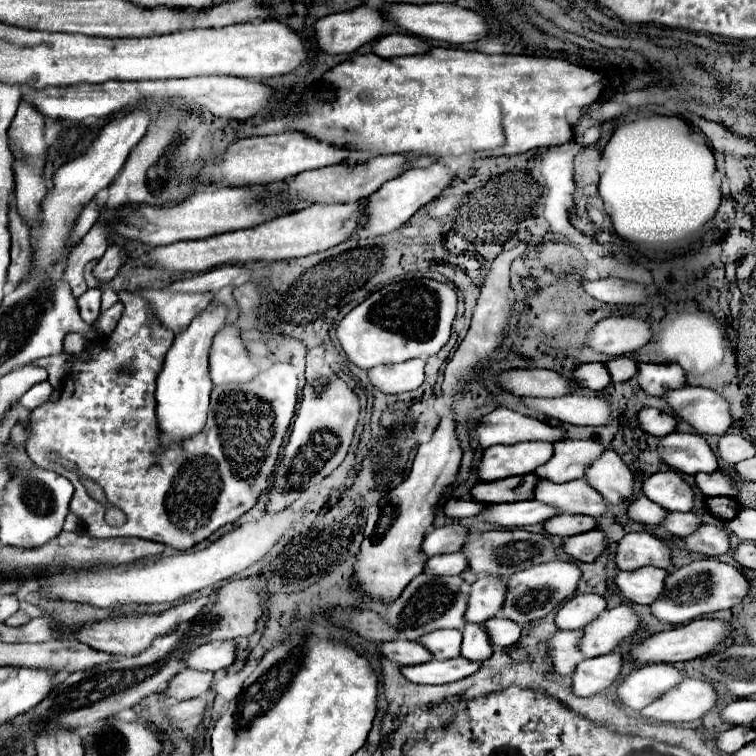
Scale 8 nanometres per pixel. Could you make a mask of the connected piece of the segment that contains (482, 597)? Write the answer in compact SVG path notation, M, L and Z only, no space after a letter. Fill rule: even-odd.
M497 575L479 577L469 591L469 607L465 613L465 621L469 623L485 623L487 619L495 617L507 595L507 585Z

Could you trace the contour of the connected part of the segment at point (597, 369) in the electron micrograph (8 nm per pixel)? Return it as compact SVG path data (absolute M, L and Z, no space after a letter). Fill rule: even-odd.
M585 363L585 365L577 367L575 369L575 381L593 389L593 391L601 391L613 383L605 363Z

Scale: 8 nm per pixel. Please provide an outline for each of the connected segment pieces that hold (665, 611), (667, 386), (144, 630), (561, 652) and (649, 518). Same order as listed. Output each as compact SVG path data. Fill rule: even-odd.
M701 559L701 561L693 561L673 571L667 577L665 589L661 597L651 605L651 611L659 621L683 625L683 623L697 619L699 615L715 613L721 609L731 609L743 597L747 597L747 593L749 593L749 581L737 567L727 565L719 559Z
M639 363L637 381L649 395L655 395L655 397L663 397L669 391L681 389L687 385L685 371L681 369L679 363L665 363L665 365Z
M201 597L197 601L187 601L183 605L177 605L177 607L171 607L159 615L119 615L119 617L113 617L113 619L107 619L107 621L99 621L99 623L91 623L91 625L85 625L83 629L77 631L77 639L89 647L93 647L95 651L103 651L103 653L109 653L109 655L115 655L115 657L135 657L139 653L143 653L151 641L155 637L161 637L161 635L169 635L173 631L177 631L177 625L181 621L189 621L193 619L207 603L209 599L207 597Z
M557 631L553 639L549 641L551 657L553 657L553 667L561 675L573 675L577 665L585 659L579 641L583 637L583 631Z
M637 497L635 501L631 501L627 505L627 515L633 519L633 521L639 521L639 523L649 523L649 525L661 525L663 517L665 517L665 509L655 505L653 501L649 501L647 497Z

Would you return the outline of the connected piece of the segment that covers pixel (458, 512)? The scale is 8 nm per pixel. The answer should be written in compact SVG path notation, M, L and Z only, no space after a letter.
M465 497L465 499L449 499L445 503L443 511L445 511L445 515L449 515L453 519L463 519L463 517L479 515L487 507L489 507L489 503L481 503L481 501L475 501L473 497Z

